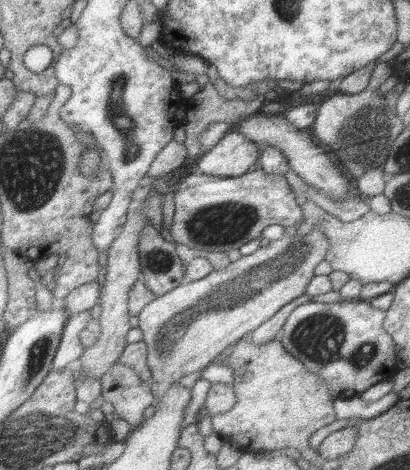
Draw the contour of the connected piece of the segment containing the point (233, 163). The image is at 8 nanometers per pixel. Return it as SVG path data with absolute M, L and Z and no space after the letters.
M229 130L207 154L197 162L197 172L219 178L239 178L253 164L257 164L261 152L257 144L247 140L241 132Z

